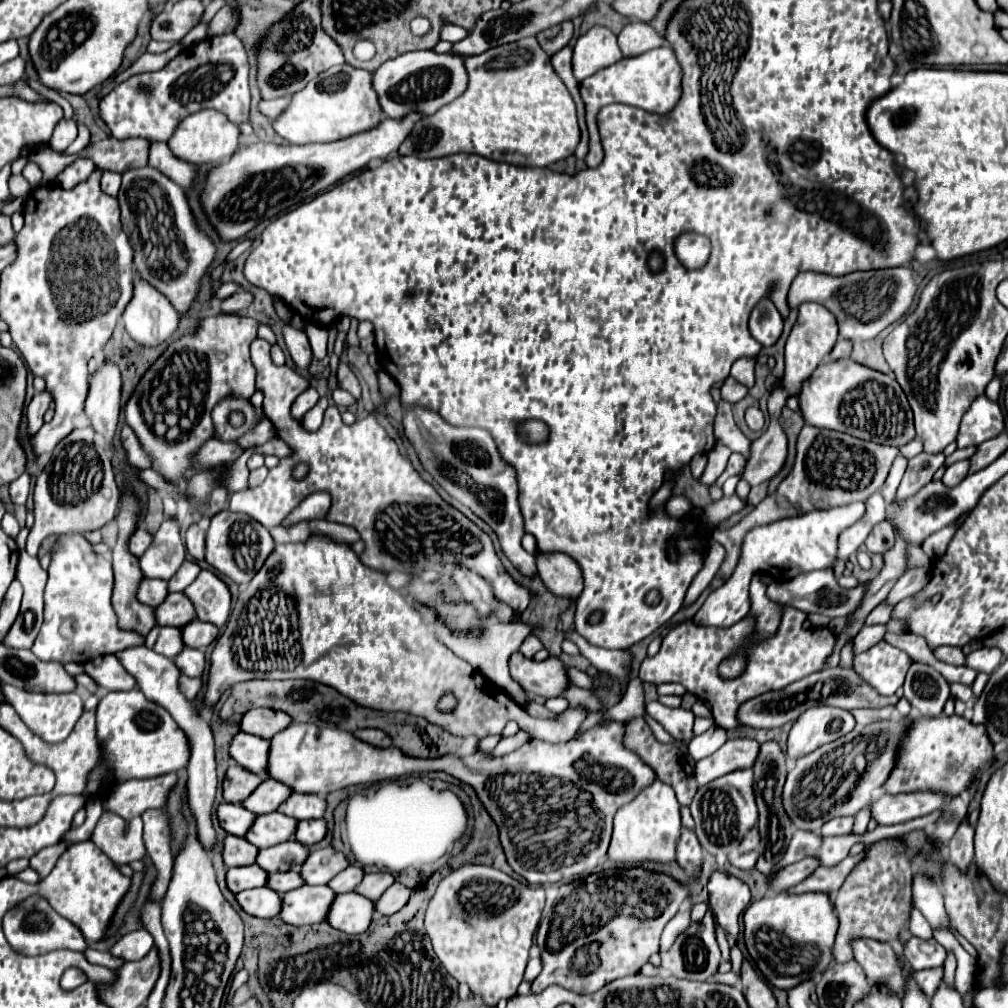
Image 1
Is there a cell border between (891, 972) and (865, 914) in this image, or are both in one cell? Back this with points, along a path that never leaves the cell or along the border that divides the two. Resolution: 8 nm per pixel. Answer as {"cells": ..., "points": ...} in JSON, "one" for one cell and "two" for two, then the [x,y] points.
{"cells":"two","points":[[853,960],[852,948],[850,947],[850,941],[852,939],[863,937],[873,939],[876,941],[888,942],[889,944],[894,945]]}

